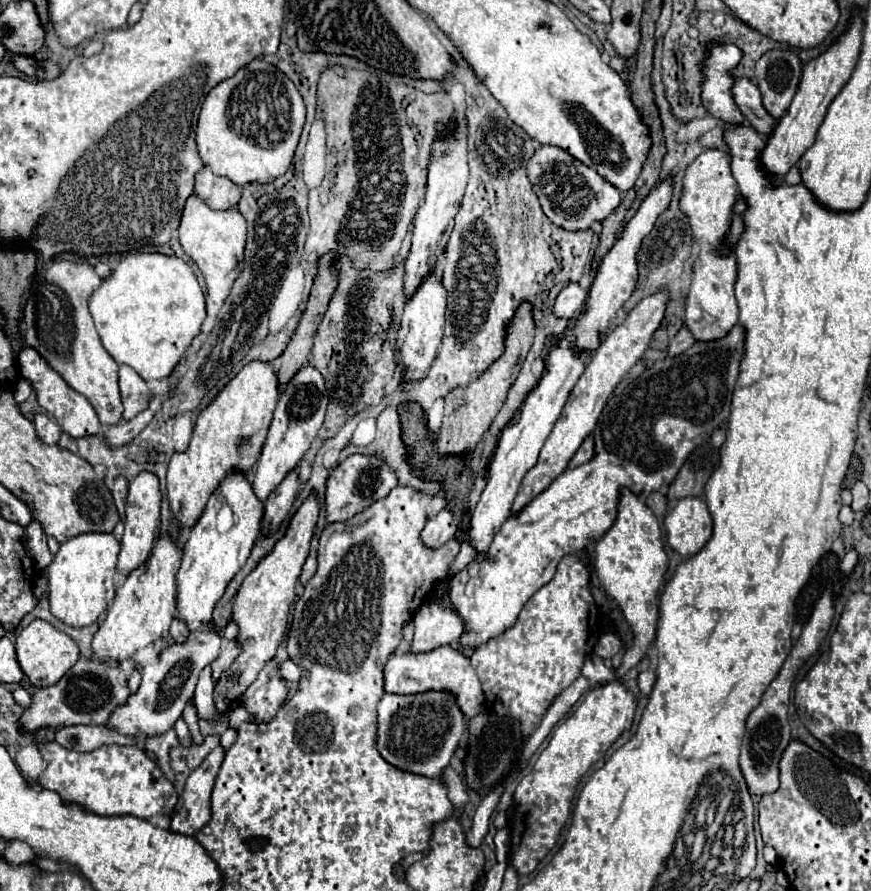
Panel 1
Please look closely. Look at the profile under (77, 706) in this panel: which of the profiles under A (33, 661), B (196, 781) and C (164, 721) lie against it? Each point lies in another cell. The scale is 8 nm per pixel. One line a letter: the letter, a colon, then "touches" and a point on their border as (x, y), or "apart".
A: touches (61, 676)
B: apart
C: touches (116, 707)

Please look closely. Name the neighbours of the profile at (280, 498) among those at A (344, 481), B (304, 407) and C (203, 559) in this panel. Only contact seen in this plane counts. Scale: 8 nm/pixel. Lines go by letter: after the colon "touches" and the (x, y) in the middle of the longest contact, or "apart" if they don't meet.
A: apart
B: touches (280, 482)
C: touches (263, 512)

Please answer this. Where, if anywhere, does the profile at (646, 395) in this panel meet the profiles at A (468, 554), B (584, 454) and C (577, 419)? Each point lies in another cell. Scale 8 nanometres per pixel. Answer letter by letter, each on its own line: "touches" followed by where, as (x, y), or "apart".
A: touches (465, 566)
B: touches (587, 460)
C: touches (538, 493)

